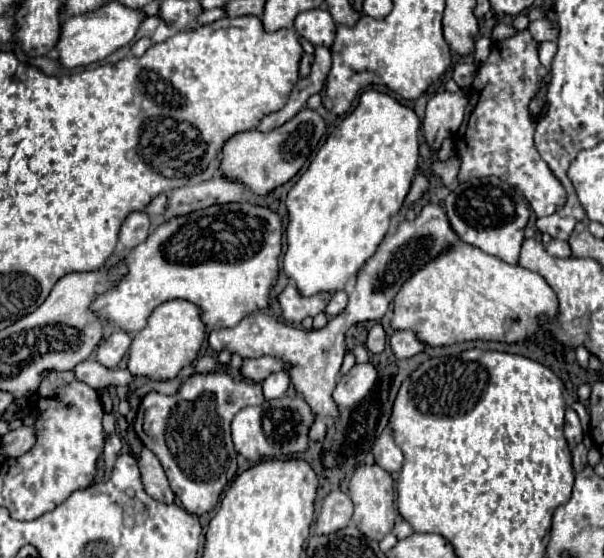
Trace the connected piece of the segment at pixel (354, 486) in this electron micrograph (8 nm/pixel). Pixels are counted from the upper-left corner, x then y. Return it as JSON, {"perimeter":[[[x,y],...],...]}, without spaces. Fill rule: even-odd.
{"perimeter":[[[377,464],[373,466],[359,466],[349,482],[349,496],[355,504],[355,514],[353,520],[357,524],[357,528],[373,540],[383,540],[391,530],[393,530],[393,520],[395,520],[395,510],[393,510],[393,502],[395,502],[395,492],[393,492],[393,478],[389,472],[385,472],[383,468],[379,468]]]}

